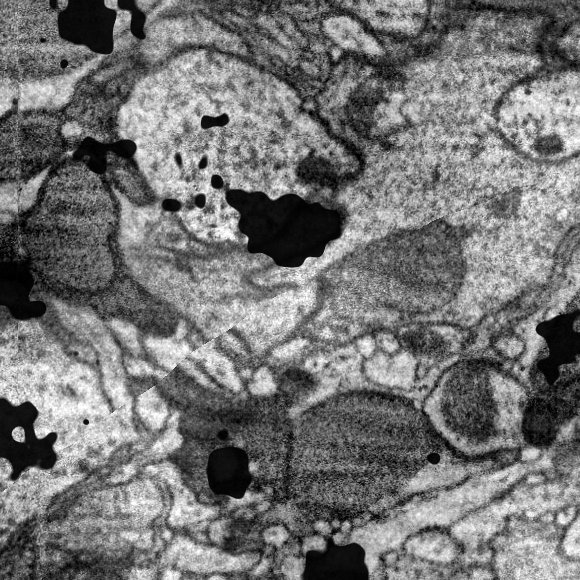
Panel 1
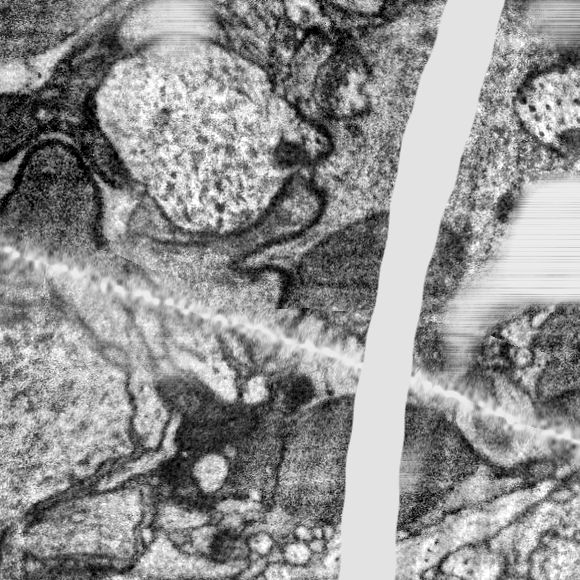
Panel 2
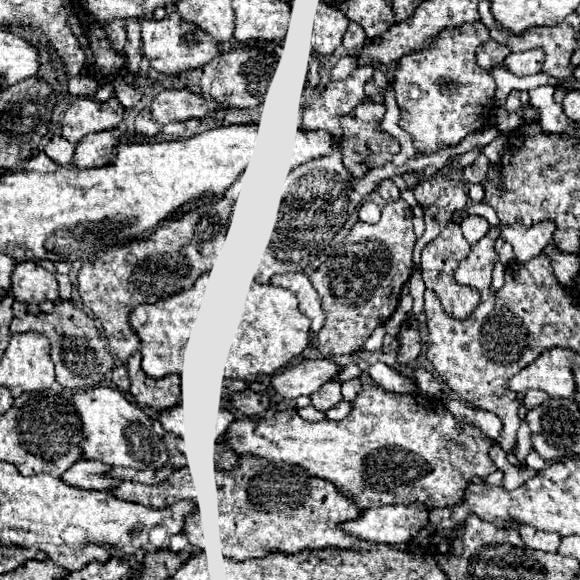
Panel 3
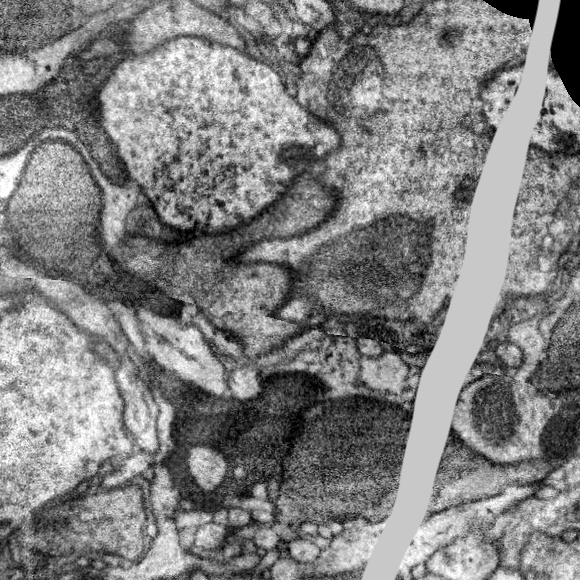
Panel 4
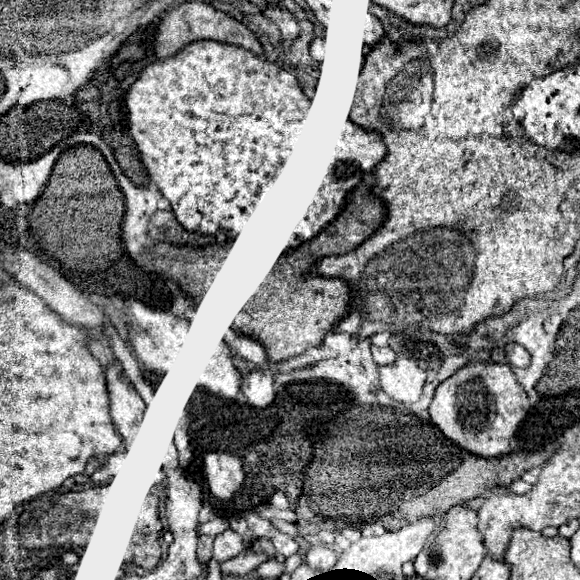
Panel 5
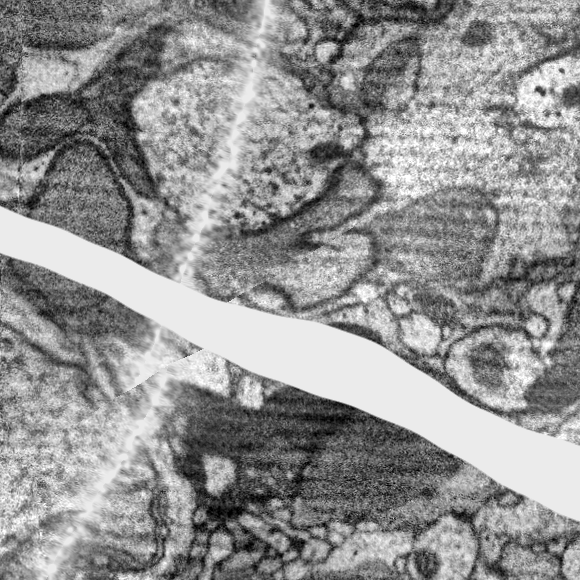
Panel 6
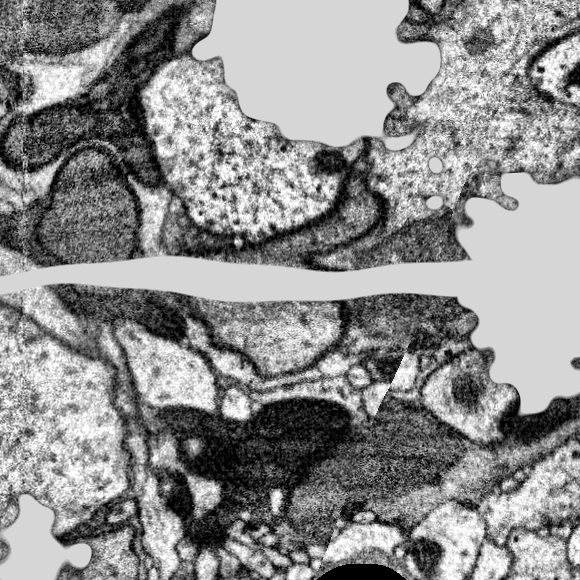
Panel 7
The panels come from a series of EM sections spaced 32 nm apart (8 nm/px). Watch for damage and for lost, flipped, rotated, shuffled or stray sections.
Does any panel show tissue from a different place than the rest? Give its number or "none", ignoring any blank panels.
3

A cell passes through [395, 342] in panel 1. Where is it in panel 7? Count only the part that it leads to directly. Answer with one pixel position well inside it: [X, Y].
[359, 377]

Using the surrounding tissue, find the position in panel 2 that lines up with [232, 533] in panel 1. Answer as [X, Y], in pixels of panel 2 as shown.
[215, 540]

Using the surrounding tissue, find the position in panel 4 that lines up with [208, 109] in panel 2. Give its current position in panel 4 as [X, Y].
[211, 109]

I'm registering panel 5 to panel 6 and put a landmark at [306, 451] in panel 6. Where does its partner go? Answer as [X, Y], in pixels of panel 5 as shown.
[315, 449]

